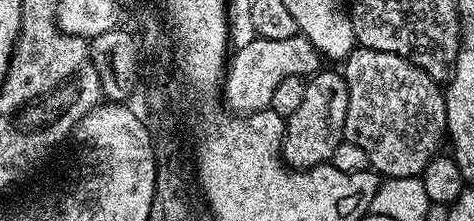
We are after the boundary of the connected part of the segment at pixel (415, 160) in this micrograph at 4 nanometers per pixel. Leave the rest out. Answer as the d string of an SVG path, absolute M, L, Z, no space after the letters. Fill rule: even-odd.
M360 46L344 59L342 72L350 95L343 138L366 151L369 166L381 176L419 176L447 138L445 97L439 82L402 56Z

